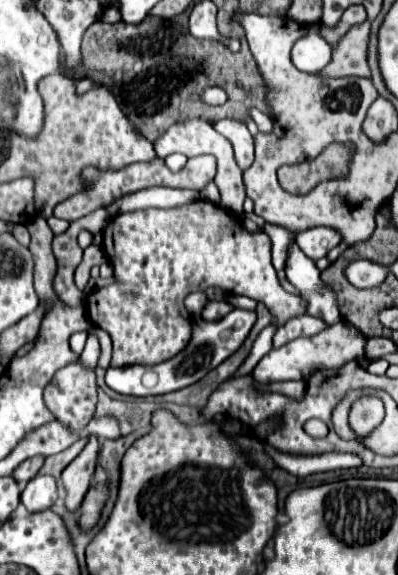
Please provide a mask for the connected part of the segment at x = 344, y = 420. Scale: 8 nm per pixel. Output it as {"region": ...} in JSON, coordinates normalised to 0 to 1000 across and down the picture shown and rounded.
{"region":[[[887,678],[887,682],[877,682],[877,685],[867,689],[867,696],[862,696],[862,699],[842,710],[842,717],[837,717],[837,741],[842,741],[847,755],[852,755],[857,762],[867,762],[867,765],[887,765],[894,760],[887,744],[877,741],[877,713],[882,713],[887,699],[892,699],[897,692],[907,692],[912,685],[917,685],[917,678]]]}

